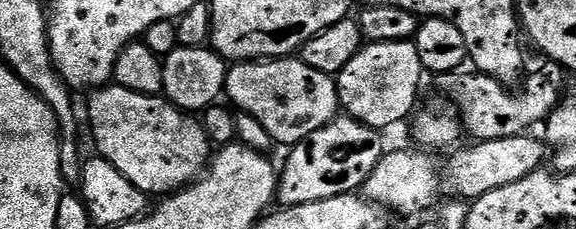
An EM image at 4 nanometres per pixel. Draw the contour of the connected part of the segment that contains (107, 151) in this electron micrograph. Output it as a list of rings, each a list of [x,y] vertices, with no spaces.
[[[104,85],[91,97],[87,115],[99,150],[96,152],[137,189],[151,197],[163,197],[194,183],[203,174],[212,158],[213,144],[198,118],[179,110],[166,98],[133,93],[118,85]]]

